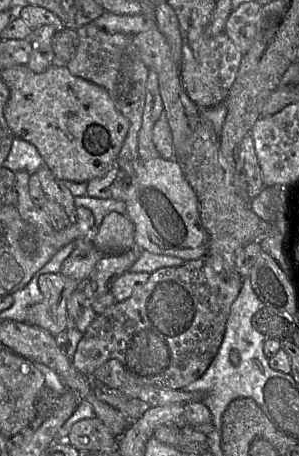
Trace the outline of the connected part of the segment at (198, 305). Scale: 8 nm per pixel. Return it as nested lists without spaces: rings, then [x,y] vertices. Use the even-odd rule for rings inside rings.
[[[208,255],[187,261],[178,267],[164,267],[153,272],[147,283],[131,297],[116,302],[96,318],[80,340],[72,363],[81,373],[92,376],[96,368],[116,359],[137,384],[182,390],[199,379],[208,369],[222,344],[231,307],[242,288],[243,278],[237,271],[216,272]],[[127,320],[135,321],[133,329],[125,329]]]

